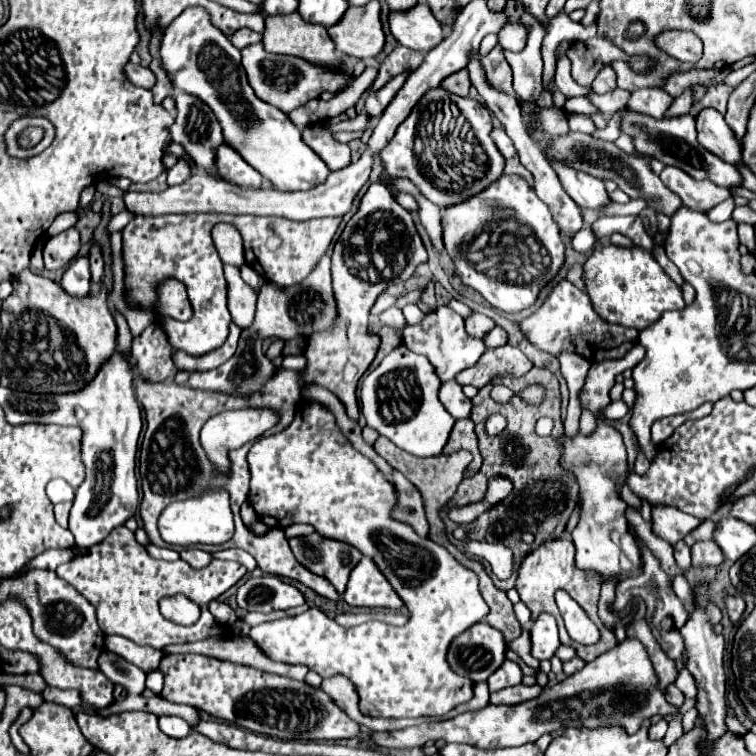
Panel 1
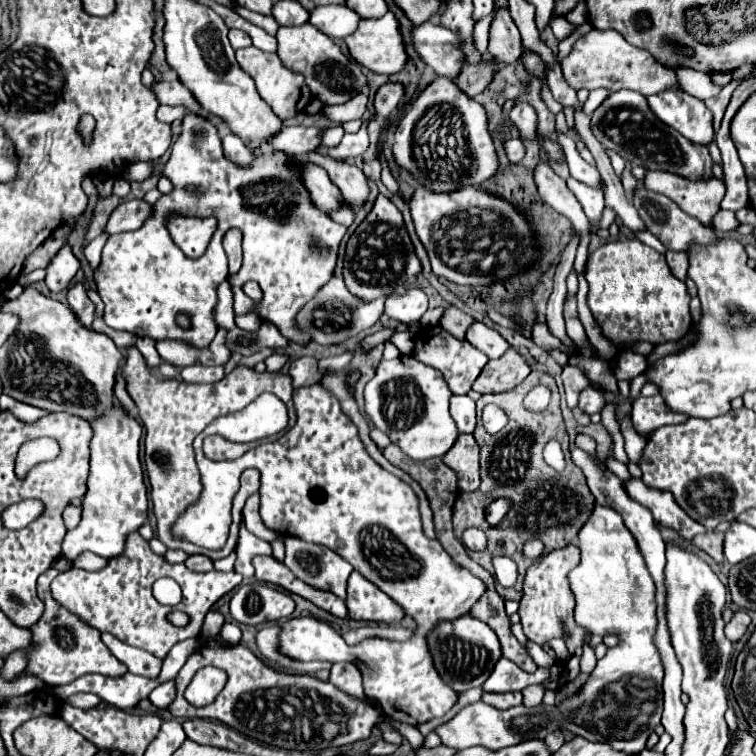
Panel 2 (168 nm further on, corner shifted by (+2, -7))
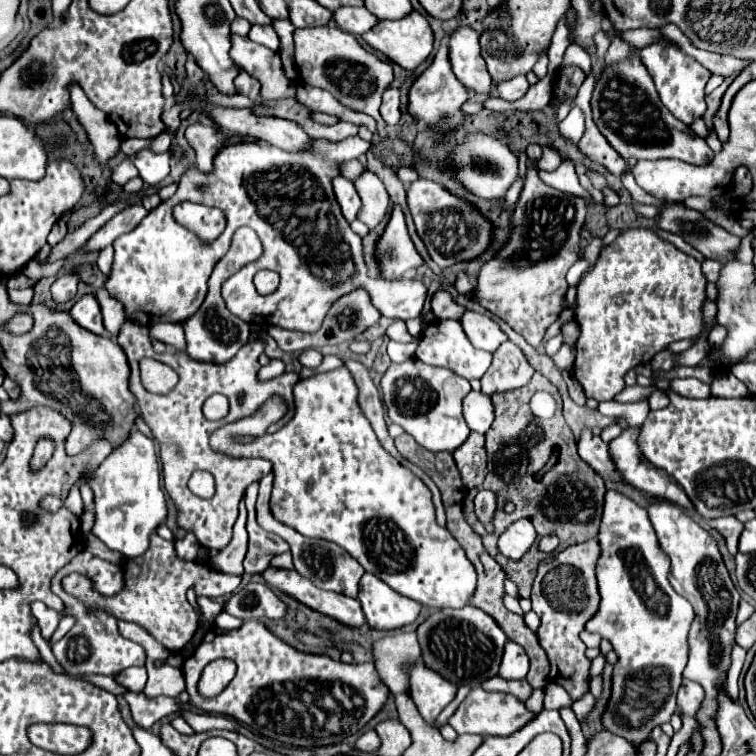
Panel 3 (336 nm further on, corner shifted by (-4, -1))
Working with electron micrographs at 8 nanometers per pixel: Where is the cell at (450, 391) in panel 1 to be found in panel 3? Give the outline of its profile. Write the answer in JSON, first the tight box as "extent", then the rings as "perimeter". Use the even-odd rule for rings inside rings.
{"extent":[463,391,493,433],"perimeter":[[[471,391],[463,399],[463,415],[471,431],[485,433],[493,423],[493,405],[491,405],[489,395]]]}

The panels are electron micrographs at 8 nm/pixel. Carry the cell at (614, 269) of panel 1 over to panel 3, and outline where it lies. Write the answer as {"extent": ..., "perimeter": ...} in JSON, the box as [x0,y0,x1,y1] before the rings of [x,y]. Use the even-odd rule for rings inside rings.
{"extent":[575,229,705,401],"perimeter":[[[627,229],[601,251],[593,271],[577,285],[577,325],[581,337],[575,343],[575,377],[589,399],[611,401],[625,387],[625,373],[639,363],[647,363],[655,353],[673,341],[695,339],[701,325],[701,307],[705,301],[705,275],[701,263],[681,253],[675,245],[659,239],[649,229]]]}

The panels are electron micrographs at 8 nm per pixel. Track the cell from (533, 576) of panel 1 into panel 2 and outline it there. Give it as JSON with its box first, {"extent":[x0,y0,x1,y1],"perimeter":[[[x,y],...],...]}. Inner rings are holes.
{"extent":[519,545,585,655],"perimeter":[[[567,545],[565,549],[557,549],[551,551],[547,555],[543,555],[537,563],[533,563],[527,571],[525,577],[525,585],[523,585],[523,599],[519,603],[519,615],[521,615],[521,625],[523,631],[527,635],[527,639],[543,645],[551,639],[561,638],[567,645],[567,651],[573,655],[575,647],[581,647],[585,641],[585,631],[581,627],[577,627],[575,619],[573,619],[573,607],[575,607],[575,599],[573,599],[573,591],[569,587],[569,571],[573,567],[577,567],[577,563],[581,561],[579,557],[579,547],[577,545]]]}

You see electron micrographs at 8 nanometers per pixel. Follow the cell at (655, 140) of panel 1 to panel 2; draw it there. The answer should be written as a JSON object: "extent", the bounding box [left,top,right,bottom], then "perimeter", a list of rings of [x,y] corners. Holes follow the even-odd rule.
{"extent":[591,91,711,181],"perimeter":[[[615,91],[611,93],[595,111],[591,117],[591,131],[599,139],[599,143],[617,155],[621,155],[631,165],[639,165],[643,169],[659,169],[677,173],[681,177],[687,177],[691,181],[699,179],[711,179],[711,155],[707,147],[697,147],[695,143],[689,143],[681,133],[661,123],[653,111],[649,111],[647,99],[637,91]]]}

